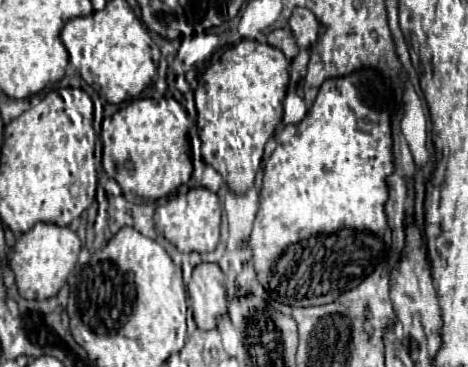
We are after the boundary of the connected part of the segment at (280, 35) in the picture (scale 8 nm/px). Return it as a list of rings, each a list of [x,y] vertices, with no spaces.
[[[286,26],[286,28],[278,28],[278,30],[272,30],[268,34],[268,44],[280,48],[284,52],[284,56],[288,58],[288,62],[292,62],[292,58],[298,54],[298,44],[296,44],[296,38],[292,34],[292,30]]]

